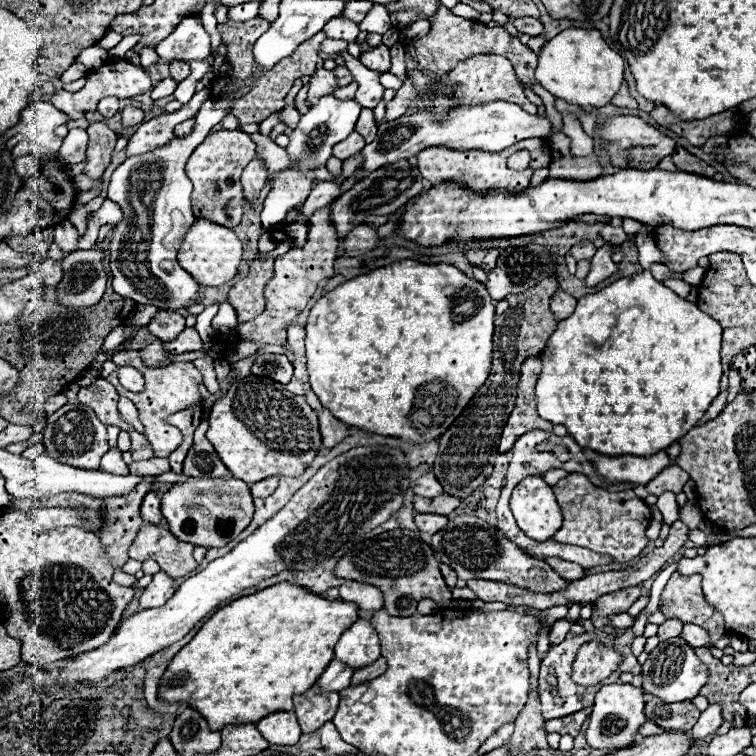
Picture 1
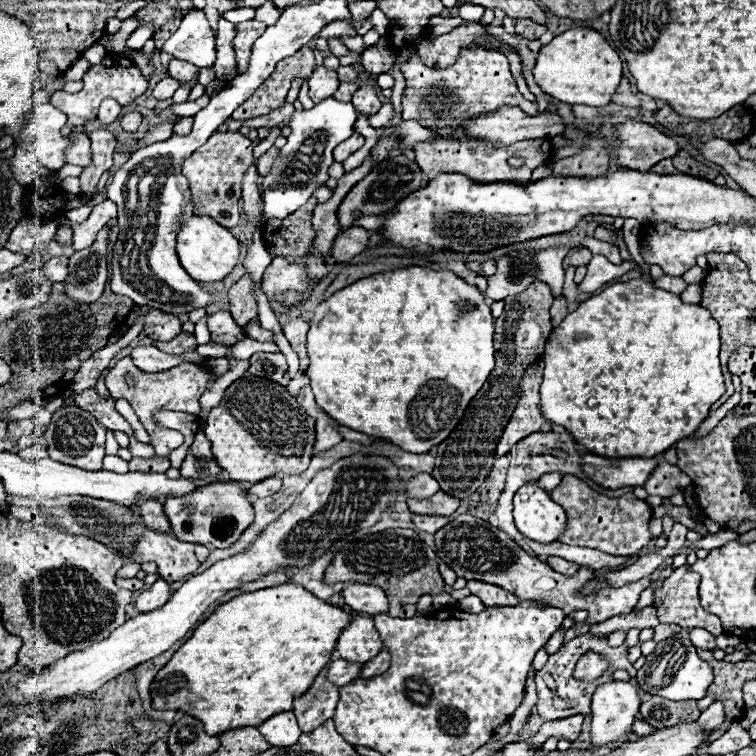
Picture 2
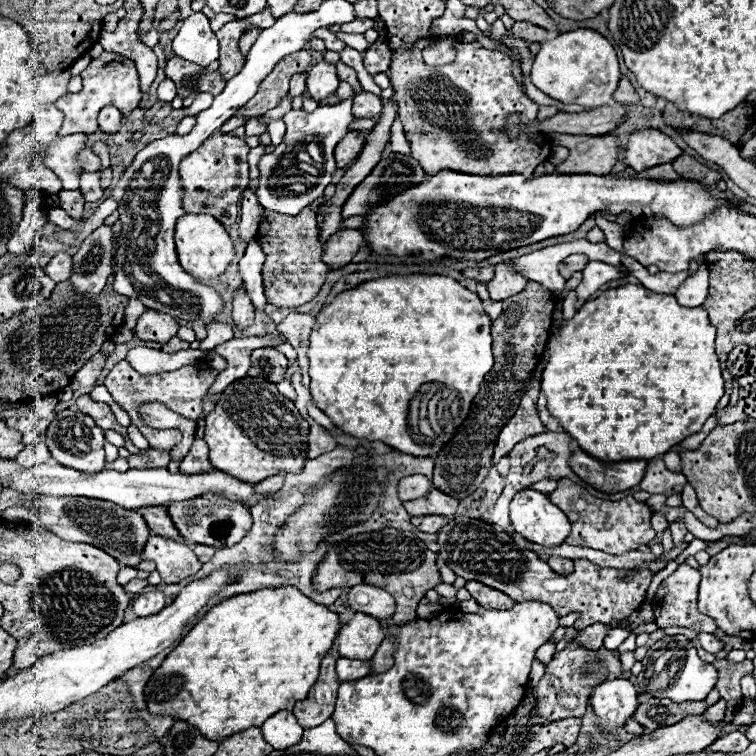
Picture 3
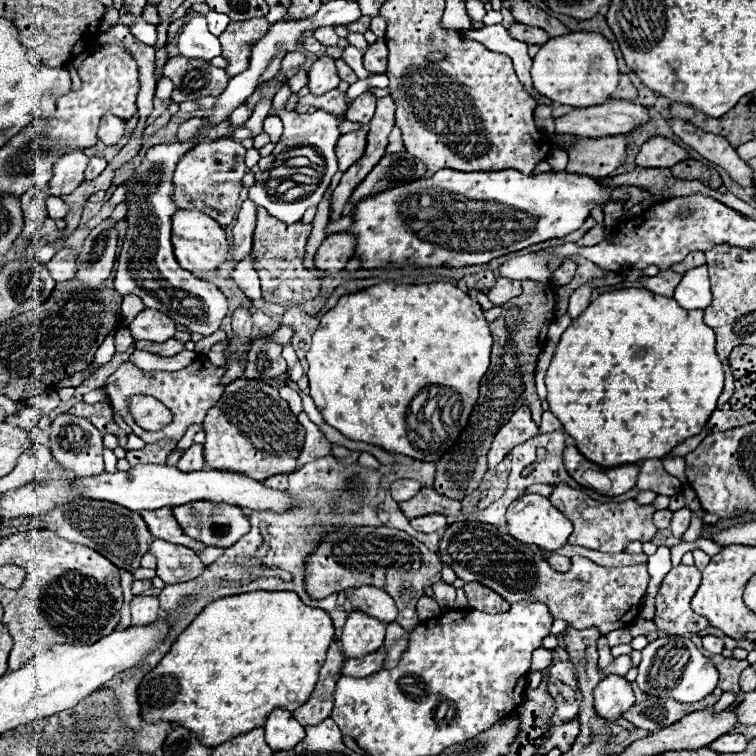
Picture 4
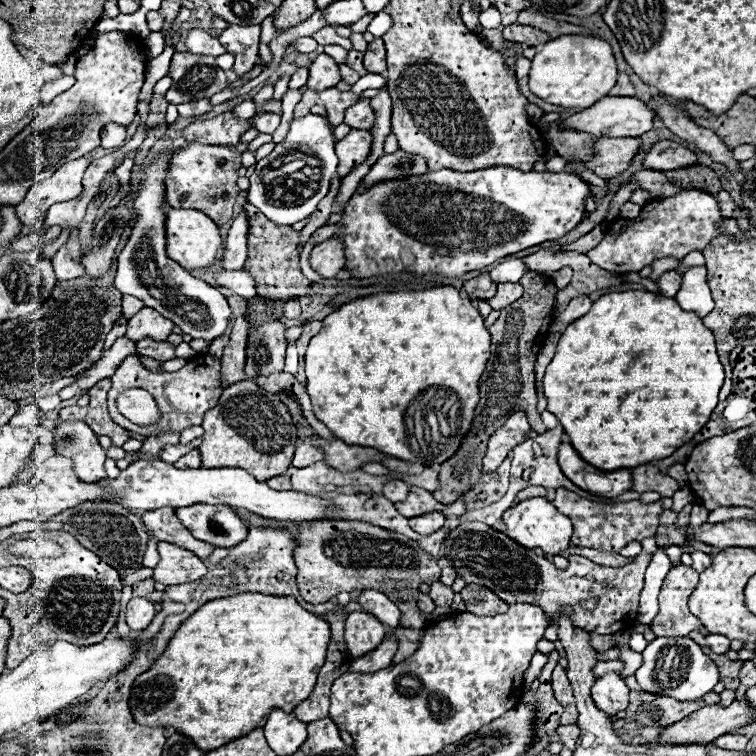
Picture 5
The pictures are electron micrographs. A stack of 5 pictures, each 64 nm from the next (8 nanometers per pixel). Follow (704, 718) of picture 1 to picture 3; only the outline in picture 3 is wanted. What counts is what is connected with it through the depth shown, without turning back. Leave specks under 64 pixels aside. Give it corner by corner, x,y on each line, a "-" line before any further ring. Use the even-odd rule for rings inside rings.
718,700
716,704
712,704
706,712
704,712
704,718
710,720
710,722
720,722
724,718
724,712
726,712
726,700

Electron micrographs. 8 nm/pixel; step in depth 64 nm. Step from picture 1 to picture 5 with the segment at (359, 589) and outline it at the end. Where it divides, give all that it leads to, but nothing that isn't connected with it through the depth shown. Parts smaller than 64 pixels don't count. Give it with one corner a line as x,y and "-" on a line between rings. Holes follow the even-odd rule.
364,590
364,592
360,592
358,604
362,606
364,612
376,616
376,618
382,620
386,626
390,626
390,628
400,626
400,610
398,610
396,604
390,602
382,592

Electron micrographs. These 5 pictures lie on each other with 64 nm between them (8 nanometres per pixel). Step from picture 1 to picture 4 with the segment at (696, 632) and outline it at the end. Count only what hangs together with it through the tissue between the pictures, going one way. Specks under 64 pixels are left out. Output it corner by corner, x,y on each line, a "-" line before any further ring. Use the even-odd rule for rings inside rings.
712,634
704,636
704,638
702,638
702,644
704,644
704,648
706,648
708,652
712,652
712,654
722,654
722,650
724,650
724,640
718,638
718,636
712,636

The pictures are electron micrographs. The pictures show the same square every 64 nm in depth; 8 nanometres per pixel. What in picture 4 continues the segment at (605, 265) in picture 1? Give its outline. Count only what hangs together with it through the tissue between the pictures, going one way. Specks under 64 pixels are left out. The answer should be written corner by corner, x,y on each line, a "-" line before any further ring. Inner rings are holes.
586,284
586,286
578,288
578,290
570,296
570,304
568,304
568,316
570,316
570,318
580,316
580,314
588,308
588,304
590,304
590,294
592,294
592,288

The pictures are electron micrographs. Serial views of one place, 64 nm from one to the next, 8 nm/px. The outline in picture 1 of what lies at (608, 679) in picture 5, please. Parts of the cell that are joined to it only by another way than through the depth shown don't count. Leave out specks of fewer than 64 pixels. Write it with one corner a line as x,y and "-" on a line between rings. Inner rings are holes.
606,684
596,692
594,708
590,714
590,724
586,730
586,740
590,748
594,750
608,750
614,752
618,748
626,748
634,744
634,736
638,734
640,724
646,722
646,716
642,716
644,708
644,692
642,688
634,688
632,684

